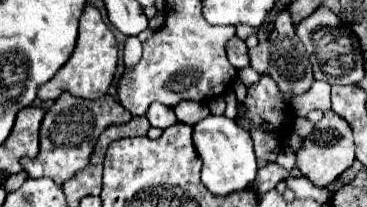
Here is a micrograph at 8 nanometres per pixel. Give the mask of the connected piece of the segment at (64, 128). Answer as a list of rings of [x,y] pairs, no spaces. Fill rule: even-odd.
[[[62,93],[56,103],[46,113],[42,127],[40,127],[40,153],[34,159],[22,159],[22,169],[28,177],[50,177],[58,185],[68,181],[76,171],[84,169],[90,163],[90,153],[94,149],[94,119],[96,117],[96,139],[100,133],[110,125],[124,125],[132,119],[132,115],[116,101],[114,97],[106,95],[96,101],[80,99],[70,93]]]

